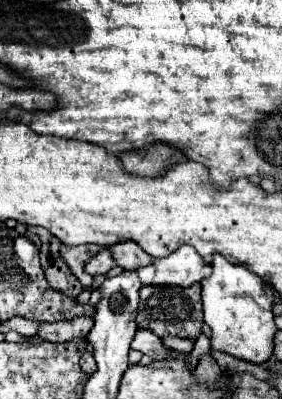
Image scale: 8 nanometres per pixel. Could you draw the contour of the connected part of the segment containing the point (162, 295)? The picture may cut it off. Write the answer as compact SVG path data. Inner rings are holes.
M143 285L137 325L153 331L157 337L175 335L197 339L203 325L203 307L201 307L201 285L193 285L187 289L167 287L167 285Z

